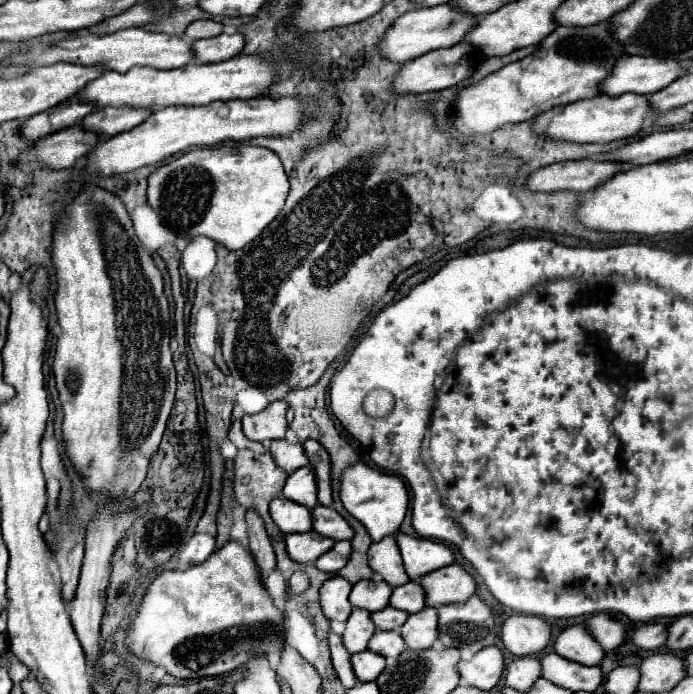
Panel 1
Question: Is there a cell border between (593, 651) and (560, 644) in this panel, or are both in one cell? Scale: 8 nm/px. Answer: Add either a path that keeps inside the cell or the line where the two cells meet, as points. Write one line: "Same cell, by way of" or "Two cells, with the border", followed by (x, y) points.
Same cell, by way of (576, 645)

